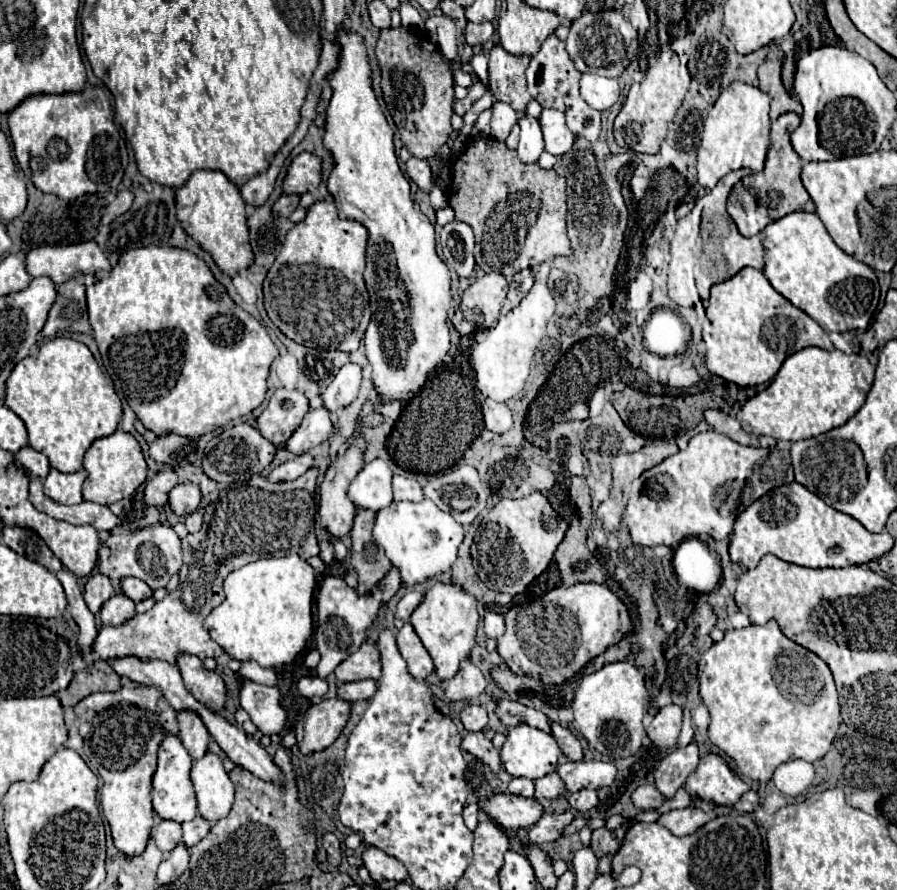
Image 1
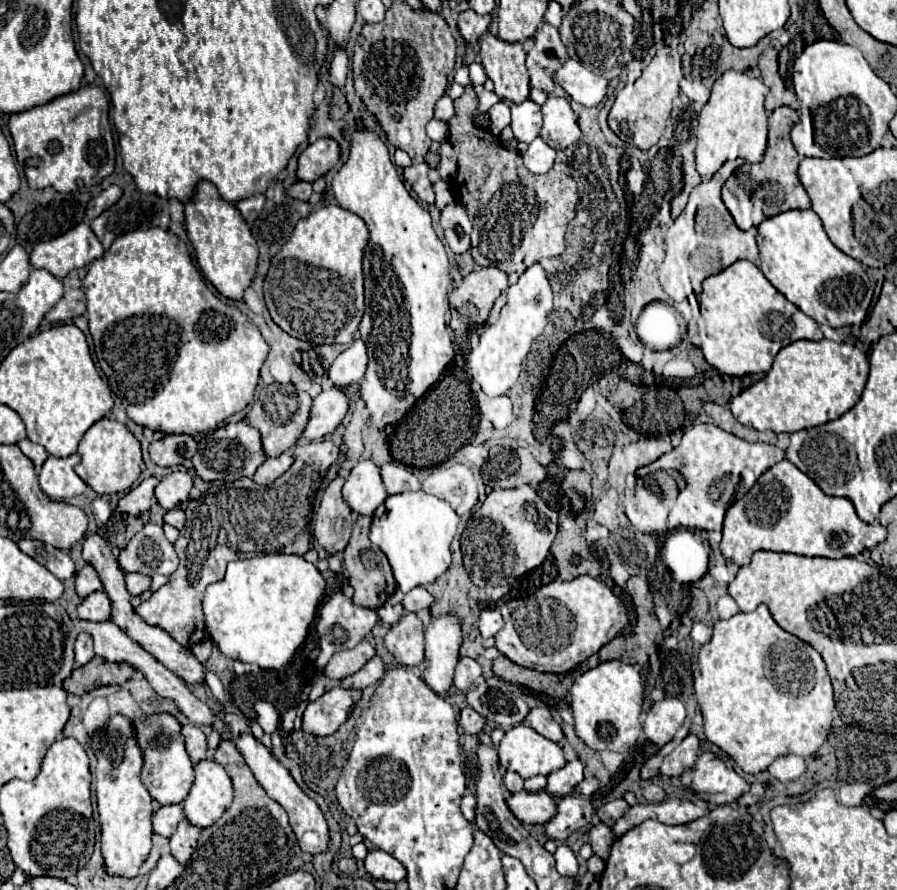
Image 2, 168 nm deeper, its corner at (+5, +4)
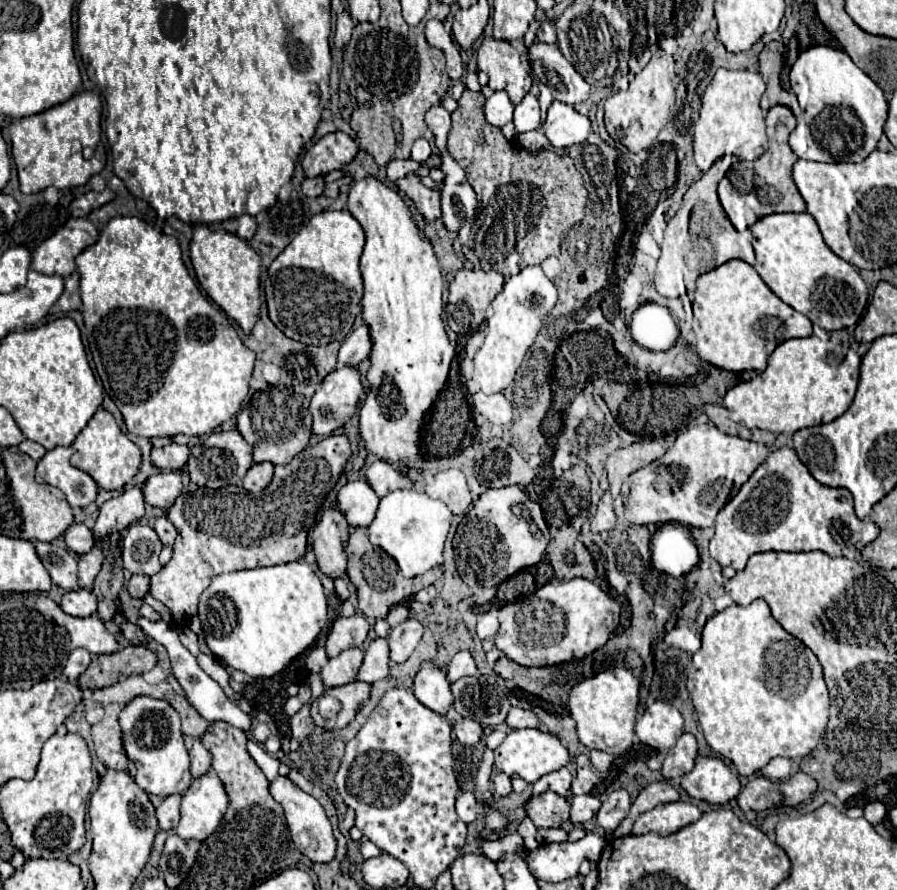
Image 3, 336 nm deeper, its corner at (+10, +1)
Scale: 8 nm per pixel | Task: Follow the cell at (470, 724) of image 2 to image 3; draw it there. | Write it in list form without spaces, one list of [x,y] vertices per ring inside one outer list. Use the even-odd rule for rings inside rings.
[[[462,718],[460,722],[454,724],[454,734],[456,734],[456,738],[462,744],[472,746],[472,744],[480,742],[480,738],[482,738],[482,726],[476,720],[472,720],[472,718]]]

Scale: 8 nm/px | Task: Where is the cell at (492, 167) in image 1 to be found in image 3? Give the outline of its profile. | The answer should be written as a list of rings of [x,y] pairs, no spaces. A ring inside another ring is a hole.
[[[464,90],[458,100],[458,108],[452,112],[452,132],[448,134],[448,152],[462,166],[470,186],[478,196],[476,220],[472,230],[462,230],[458,234],[464,256],[480,270],[496,270],[504,276],[512,276],[512,268],[516,262],[542,262],[548,256],[560,254],[562,234],[584,216],[584,206],[588,202],[588,192],[584,188],[580,172],[574,168],[570,156],[556,156],[550,150],[542,150],[542,154],[532,156],[518,144],[508,142],[500,128],[492,126],[484,118],[484,96],[482,92]]]

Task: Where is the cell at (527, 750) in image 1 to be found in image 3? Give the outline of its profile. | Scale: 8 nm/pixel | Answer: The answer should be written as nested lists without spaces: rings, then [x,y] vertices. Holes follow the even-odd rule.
[[[536,728],[512,730],[506,736],[506,740],[494,750],[494,756],[496,756],[494,766],[498,768],[498,772],[504,772],[508,776],[516,774],[530,784],[534,784],[538,778],[542,778],[548,772],[564,768],[570,762],[568,750],[562,746],[562,742],[556,736],[552,736],[548,732],[542,732],[542,730],[536,730]]]

